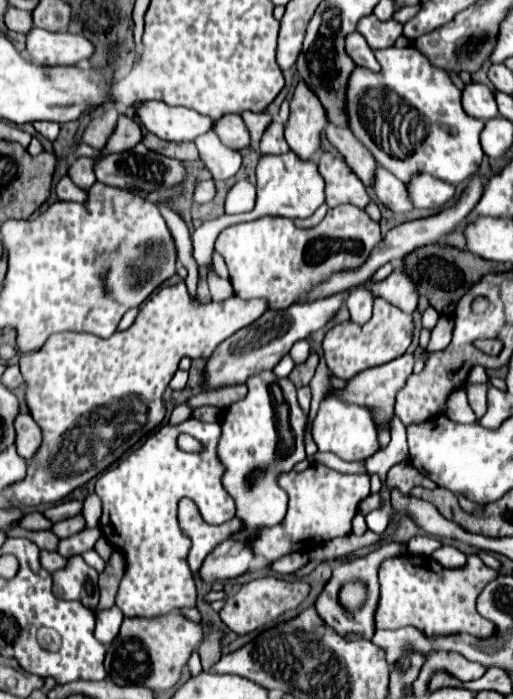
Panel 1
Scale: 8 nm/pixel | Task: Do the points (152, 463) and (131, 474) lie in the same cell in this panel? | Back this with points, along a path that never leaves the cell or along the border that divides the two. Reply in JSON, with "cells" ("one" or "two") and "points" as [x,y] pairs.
{"cells":"one","points":[[141,468]]}

